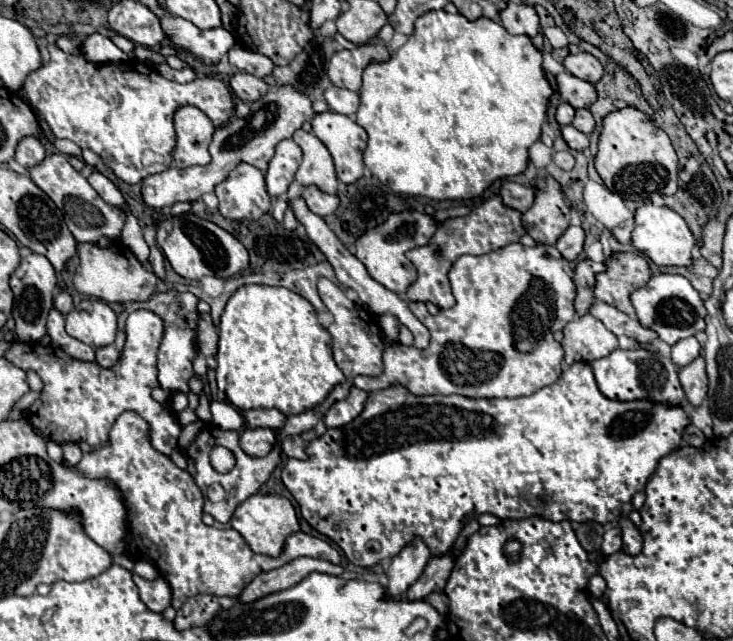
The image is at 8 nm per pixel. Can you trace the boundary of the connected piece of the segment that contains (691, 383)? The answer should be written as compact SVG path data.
M698 356L698 360L692 360L686 368L680 368L680 384L686 392L688 402L692 406L700 406L708 392L706 364L704 364L702 356Z

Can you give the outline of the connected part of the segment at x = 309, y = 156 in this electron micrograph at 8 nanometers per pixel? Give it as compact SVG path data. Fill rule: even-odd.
M298 130L294 134L294 142L302 148L302 164L296 172L296 182L302 186L316 184L322 192L326 194L336 194L338 192L338 176L334 170L332 156L328 148L310 132Z

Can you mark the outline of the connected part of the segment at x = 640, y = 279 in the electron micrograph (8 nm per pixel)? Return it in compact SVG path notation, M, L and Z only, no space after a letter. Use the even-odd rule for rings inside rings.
M614 252L606 258L606 270L596 276L594 296L600 302L616 306L634 318L634 306L630 304L630 292L646 286L650 280L650 268L644 256L636 252Z

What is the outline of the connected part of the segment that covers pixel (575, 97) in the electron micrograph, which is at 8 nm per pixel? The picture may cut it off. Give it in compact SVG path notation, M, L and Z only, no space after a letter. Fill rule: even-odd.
M570 72L558 74L556 80L558 80L558 90L560 90L562 100L568 102L570 106L574 106L576 110L578 108L590 108L590 104L594 104L594 100L598 98L594 84L580 80L580 78L572 76Z

